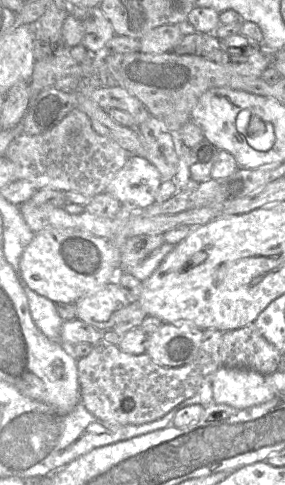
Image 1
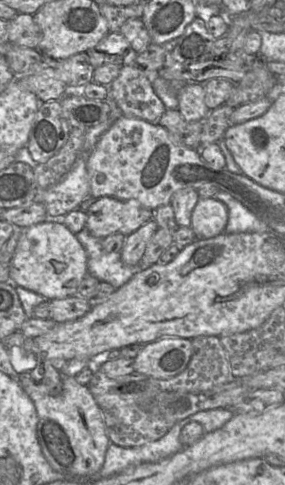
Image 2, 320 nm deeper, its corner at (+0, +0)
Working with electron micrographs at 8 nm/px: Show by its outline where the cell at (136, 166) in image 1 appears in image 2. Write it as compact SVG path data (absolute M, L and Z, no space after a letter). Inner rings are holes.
M111 196L92 200L86 206L86 212L86 228L100 239L113 233L127 236L154 216L153 210L135 200L124 201Z

